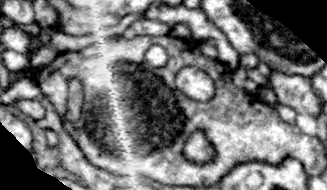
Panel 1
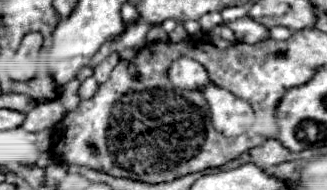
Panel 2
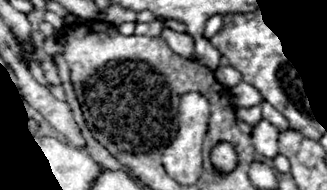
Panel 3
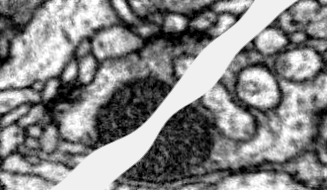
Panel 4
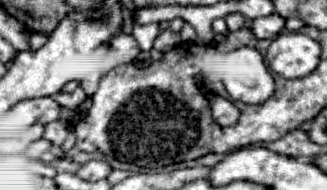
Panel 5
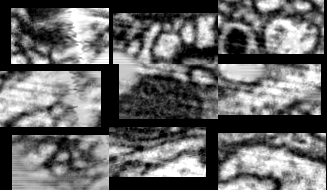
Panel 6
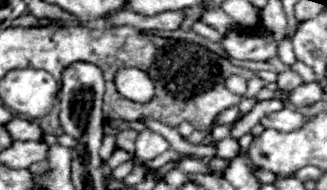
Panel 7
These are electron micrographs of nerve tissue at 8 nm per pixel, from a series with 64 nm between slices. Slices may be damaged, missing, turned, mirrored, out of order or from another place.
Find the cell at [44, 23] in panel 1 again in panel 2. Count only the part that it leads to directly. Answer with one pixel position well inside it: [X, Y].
[15, 101]

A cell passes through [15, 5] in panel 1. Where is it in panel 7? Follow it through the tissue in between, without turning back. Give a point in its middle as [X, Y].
[285, 120]

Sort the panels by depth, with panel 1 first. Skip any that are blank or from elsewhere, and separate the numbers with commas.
1, 2, 3, 4, 5, 6, 7

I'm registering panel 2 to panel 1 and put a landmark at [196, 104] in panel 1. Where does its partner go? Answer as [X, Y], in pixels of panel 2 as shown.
[199, 85]

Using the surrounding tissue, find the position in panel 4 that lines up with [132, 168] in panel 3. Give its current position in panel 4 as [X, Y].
[220, 171]

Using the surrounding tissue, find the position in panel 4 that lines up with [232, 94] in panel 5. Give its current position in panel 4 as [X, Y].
[240, 102]

